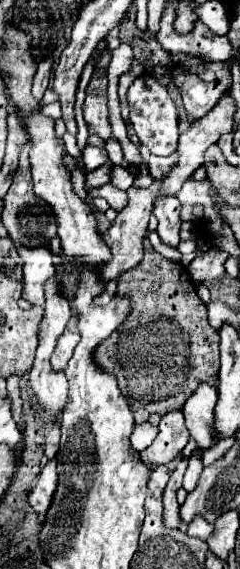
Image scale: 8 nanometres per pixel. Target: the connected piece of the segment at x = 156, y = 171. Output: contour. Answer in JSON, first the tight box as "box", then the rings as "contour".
{"box":[149,153,175,179],"contour":[[[175,153],[169,157],[157,157],[151,155],[149,157],[149,169],[151,169],[151,177],[159,179],[159,175],[163,175],[163,171],[167,171],[167,167],[171,167],[171,163],[175,163]]]}

